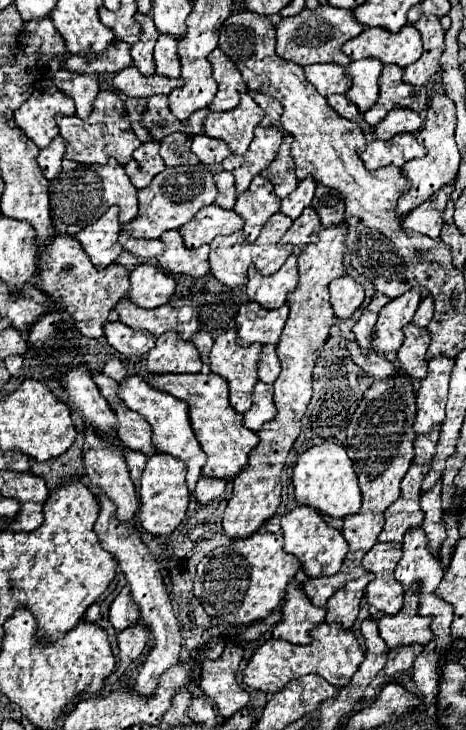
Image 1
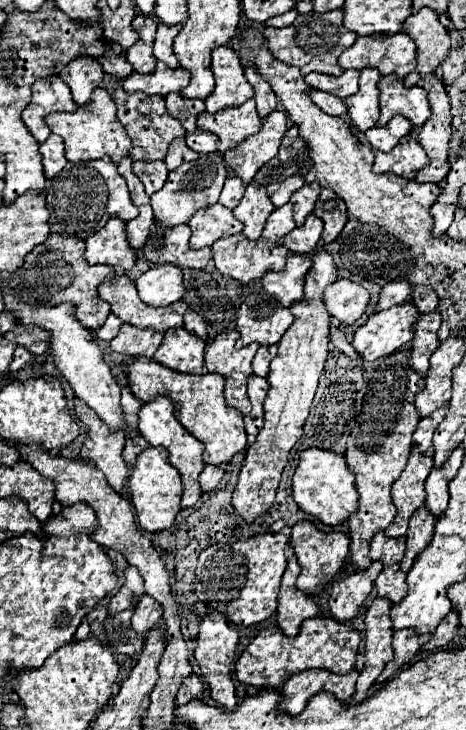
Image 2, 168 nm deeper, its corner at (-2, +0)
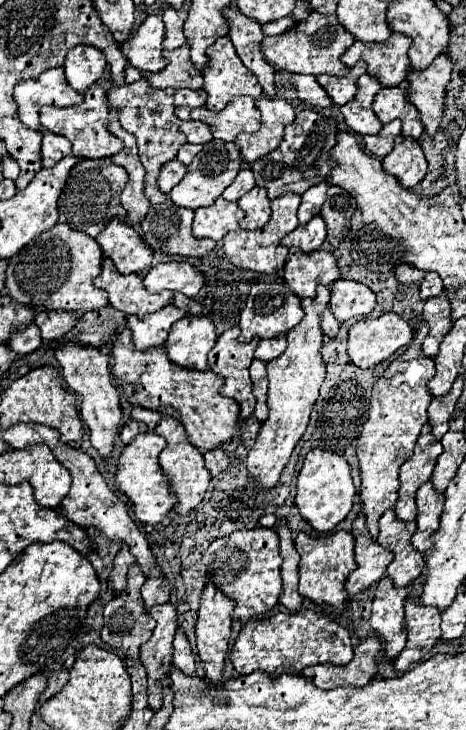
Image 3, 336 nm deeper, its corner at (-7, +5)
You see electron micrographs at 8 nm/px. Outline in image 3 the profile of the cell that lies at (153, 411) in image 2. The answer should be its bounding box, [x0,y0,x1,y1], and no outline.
[155,417,211,515]

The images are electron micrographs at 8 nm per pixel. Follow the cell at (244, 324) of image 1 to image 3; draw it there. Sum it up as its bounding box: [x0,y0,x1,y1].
[239,283,303,341]

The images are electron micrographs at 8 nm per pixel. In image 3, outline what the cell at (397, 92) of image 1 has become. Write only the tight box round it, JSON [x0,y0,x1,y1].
[373,87,423,139]

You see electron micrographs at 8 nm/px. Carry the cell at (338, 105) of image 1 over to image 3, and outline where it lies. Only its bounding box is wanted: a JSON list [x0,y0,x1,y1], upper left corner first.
[289,75,331,107]

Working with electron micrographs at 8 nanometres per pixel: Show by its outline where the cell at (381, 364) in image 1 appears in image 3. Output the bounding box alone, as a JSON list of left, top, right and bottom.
[321,309,339,337]

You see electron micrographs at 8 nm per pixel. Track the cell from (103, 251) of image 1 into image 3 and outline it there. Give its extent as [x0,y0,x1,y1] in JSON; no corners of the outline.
[97,219,153,275]

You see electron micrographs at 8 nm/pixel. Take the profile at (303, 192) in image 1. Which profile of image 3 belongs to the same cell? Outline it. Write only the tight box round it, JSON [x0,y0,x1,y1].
[297,183,329,225]

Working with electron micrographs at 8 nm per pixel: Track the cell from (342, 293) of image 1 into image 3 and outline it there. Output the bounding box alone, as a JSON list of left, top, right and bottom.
[329,279,375,321]

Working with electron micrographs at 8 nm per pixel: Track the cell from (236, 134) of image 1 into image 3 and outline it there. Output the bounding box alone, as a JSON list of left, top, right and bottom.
[191,97,259,141]

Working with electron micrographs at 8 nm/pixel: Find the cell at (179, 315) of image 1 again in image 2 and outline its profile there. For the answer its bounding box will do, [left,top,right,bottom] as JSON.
[98,274,188,332]

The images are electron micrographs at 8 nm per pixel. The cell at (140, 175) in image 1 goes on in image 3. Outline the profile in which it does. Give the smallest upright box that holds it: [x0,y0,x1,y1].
[159,159,185,193]

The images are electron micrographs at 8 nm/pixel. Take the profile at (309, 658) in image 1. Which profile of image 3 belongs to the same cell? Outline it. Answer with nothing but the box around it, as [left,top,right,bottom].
[229,611,353,677]

